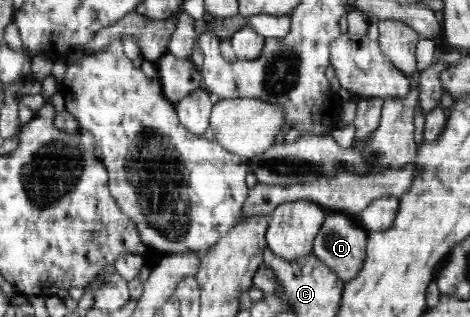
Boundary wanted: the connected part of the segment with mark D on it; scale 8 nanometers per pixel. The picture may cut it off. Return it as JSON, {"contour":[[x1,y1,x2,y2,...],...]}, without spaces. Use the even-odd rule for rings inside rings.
{"contour":[[329,211,324,220,313,240,312,254,329,266,346,284,362,270,368,232,357,223,356,218,345,212]]}

